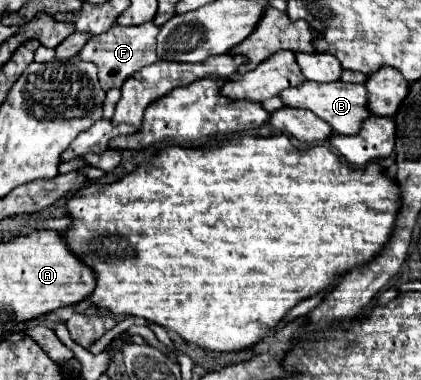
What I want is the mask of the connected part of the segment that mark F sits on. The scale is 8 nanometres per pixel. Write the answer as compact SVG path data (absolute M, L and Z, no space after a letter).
M153 22L147 24L139 24L139 26L121 26L121 24L113 24L105 34L93 36L79 52L81 60L87 62L95 62L97 70L99 70L99 84L101 88L107 92L111 88L121 88L121 84L135 72L139 72L141 68L157 62L157 54L155 54L155 36L157 36L159 28Z

